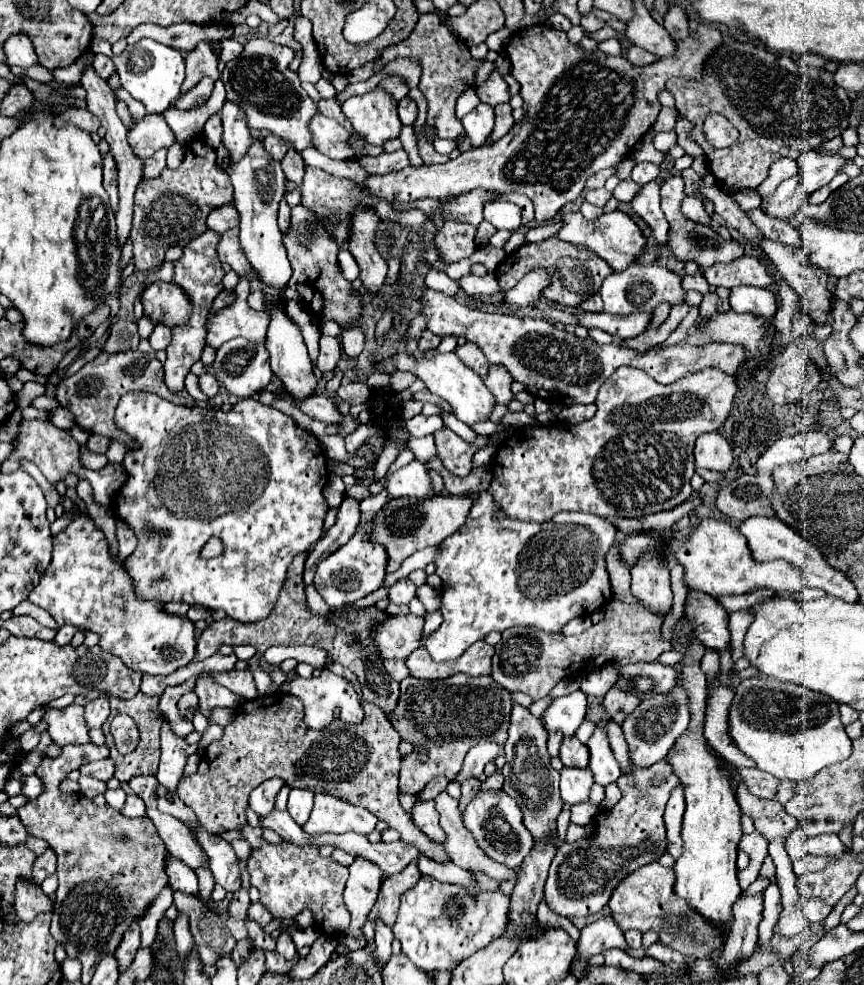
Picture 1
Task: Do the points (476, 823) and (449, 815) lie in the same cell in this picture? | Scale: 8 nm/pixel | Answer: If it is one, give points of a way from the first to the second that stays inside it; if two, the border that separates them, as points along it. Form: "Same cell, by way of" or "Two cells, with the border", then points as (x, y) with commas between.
Two cells, with the border (462, 815), (463, 824), (472, 833), (472, 837), (477, 841), (480, 849), (490, 859), (511, 868)

